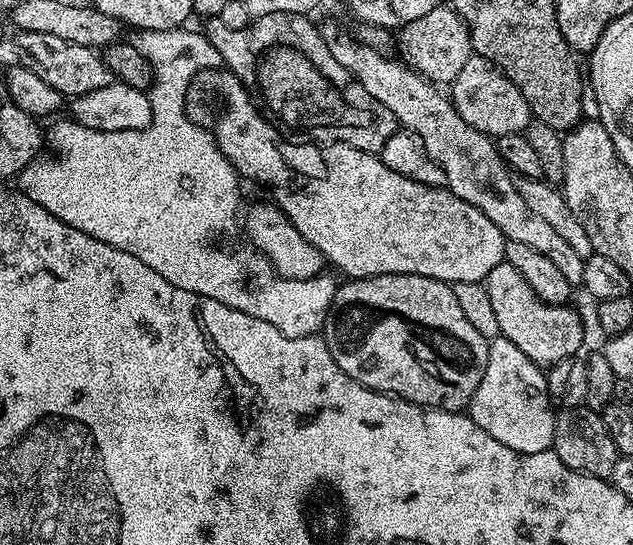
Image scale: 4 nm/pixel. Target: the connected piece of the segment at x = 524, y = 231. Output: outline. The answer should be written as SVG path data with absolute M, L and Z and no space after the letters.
M323 23L321 29L328 50L336 54L336 62L347 68L372 98L386 106L401 127L422 139L429 157L444 170L447 189L454 196L480 209L496 223L507 240L523 242L548 254L548 258L560 266L560 272L571 286L581 285L585 259L540 214L533 213L521 197L517 181L500 158L491 137L468 125L453 101L436 84L424 79L403 61L384 56L383 51L368 46L355 33L353 36L338 24Z

